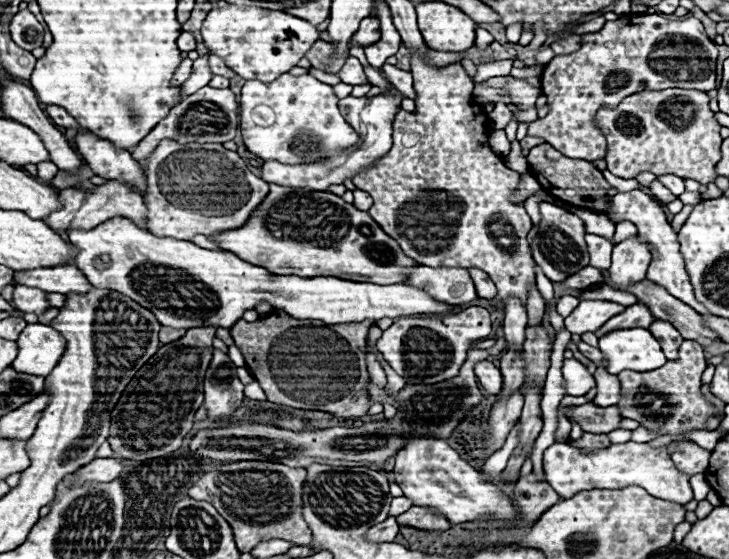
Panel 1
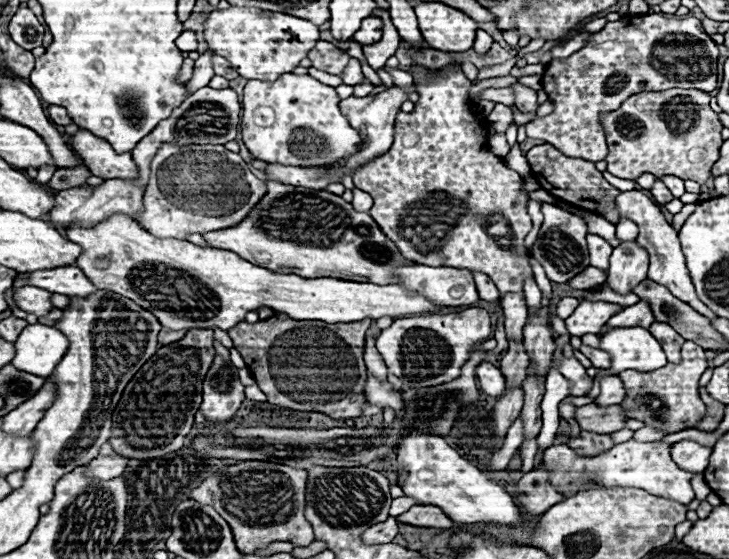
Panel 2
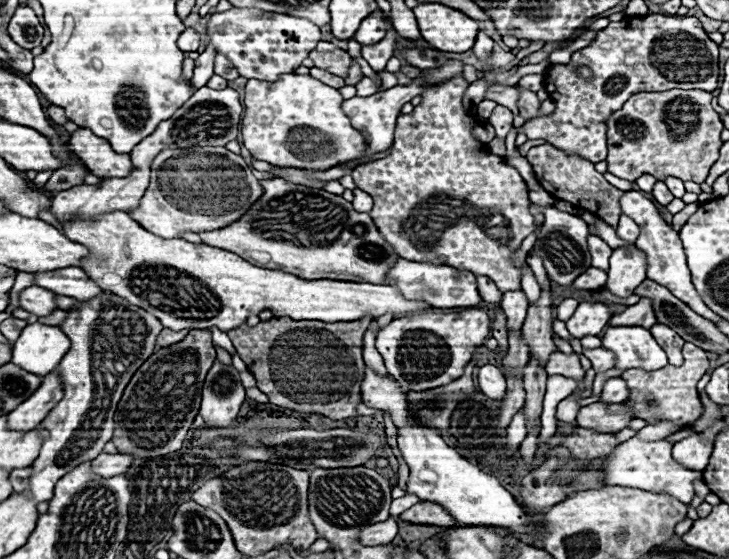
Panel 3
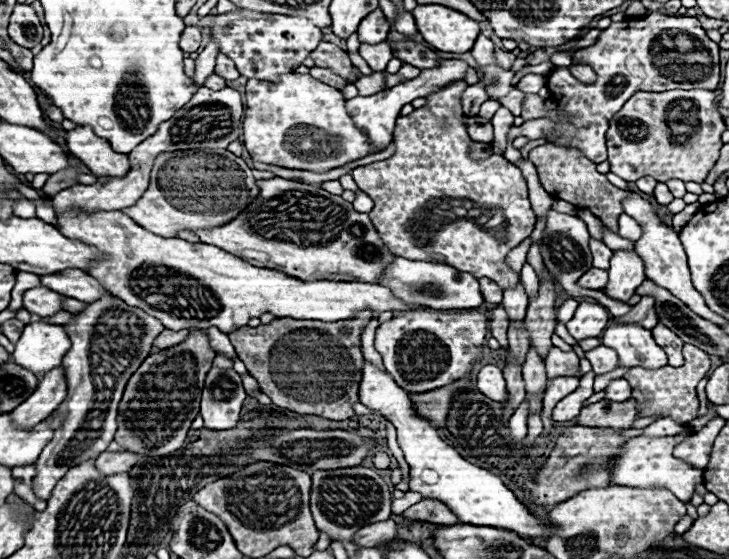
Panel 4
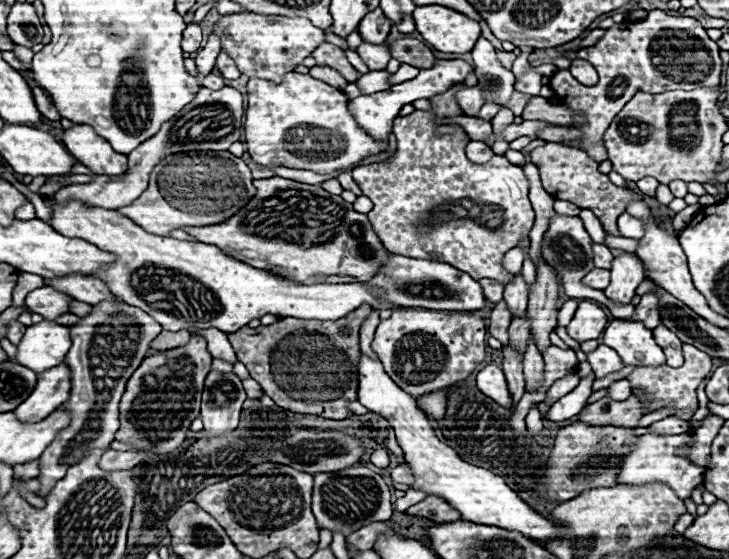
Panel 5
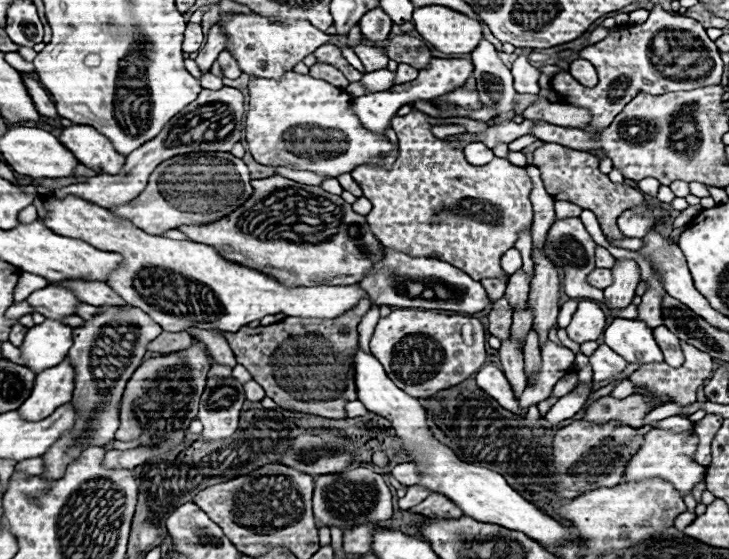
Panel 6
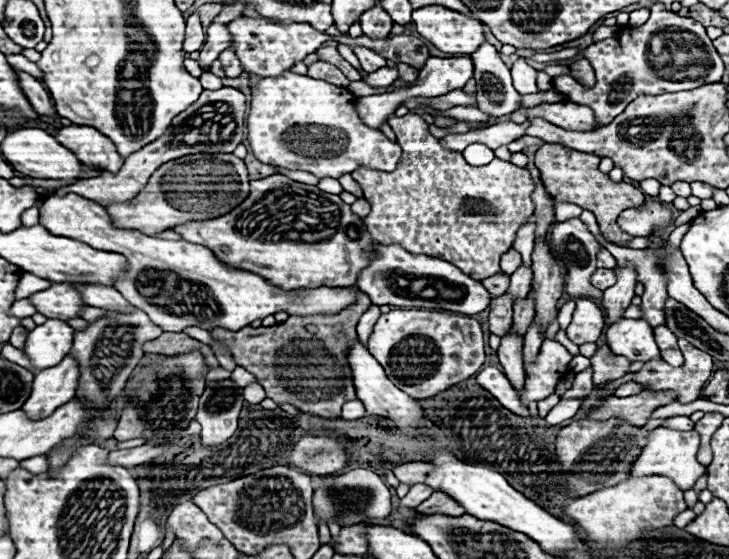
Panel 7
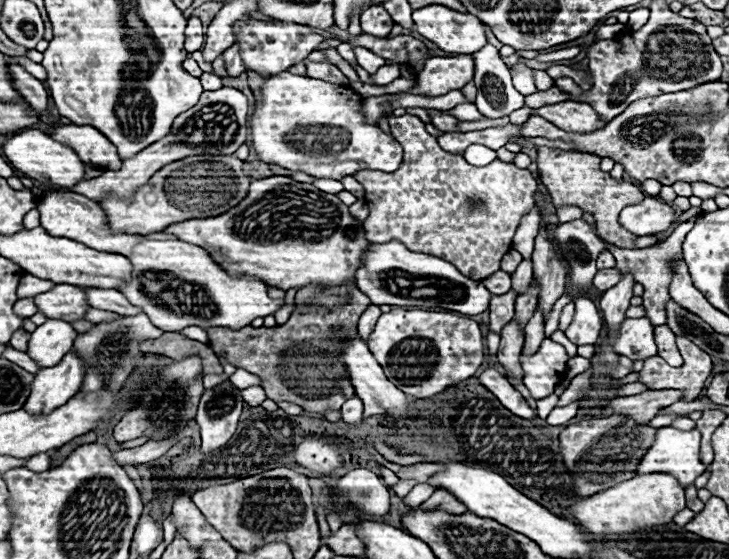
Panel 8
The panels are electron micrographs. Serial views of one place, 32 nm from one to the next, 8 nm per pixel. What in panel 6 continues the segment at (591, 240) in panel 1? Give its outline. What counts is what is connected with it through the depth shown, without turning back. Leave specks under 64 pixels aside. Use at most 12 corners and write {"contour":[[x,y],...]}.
{"contour":[[596,248],[596,266],[610,268],[616,258],[606,248]]}

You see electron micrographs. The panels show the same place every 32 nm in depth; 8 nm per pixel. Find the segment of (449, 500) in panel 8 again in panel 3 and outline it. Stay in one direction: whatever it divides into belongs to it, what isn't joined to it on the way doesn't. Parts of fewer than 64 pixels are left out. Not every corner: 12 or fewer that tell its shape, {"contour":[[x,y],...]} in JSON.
{"contour":[[418,502],[400,514],[412,524],[456,526],[436,502]]}

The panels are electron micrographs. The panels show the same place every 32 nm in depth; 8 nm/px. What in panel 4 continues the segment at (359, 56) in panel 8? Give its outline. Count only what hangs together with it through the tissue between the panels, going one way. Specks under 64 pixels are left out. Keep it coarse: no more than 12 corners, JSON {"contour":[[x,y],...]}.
{"contour":[[388,40],[362,44],[358,52],[372,70],[386,70]]}

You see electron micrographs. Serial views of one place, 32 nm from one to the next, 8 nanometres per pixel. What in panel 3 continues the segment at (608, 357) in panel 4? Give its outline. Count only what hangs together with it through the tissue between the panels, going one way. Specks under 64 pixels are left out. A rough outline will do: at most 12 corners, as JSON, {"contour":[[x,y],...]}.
{"contour":[[606,348],[582,350],[596,372],[614,368],[614,354]]}

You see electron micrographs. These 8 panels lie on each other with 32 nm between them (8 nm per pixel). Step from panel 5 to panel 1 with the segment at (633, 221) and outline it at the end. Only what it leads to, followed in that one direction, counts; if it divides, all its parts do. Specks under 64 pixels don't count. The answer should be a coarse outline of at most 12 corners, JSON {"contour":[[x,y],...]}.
{"contour":[[622,220],[616,224],[614,240],[632,238],[638,234],[632,222]]}

